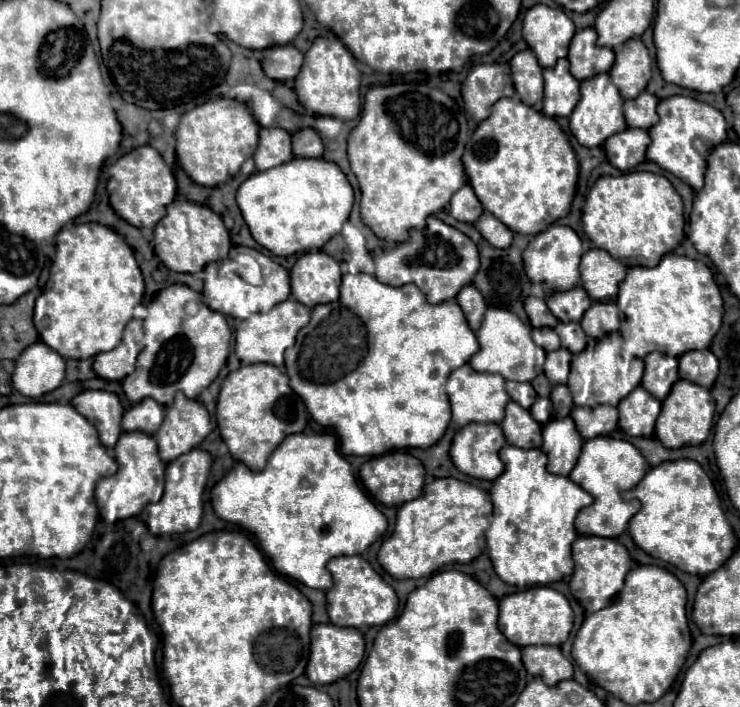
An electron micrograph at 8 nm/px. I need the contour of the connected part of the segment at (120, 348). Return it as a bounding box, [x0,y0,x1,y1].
[93,319,143,381]

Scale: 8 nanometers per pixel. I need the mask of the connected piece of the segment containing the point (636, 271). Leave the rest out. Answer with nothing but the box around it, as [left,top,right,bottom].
[617,253,723,359]

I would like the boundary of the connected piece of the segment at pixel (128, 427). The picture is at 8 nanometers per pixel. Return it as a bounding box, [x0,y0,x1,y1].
[123,399,163,435]

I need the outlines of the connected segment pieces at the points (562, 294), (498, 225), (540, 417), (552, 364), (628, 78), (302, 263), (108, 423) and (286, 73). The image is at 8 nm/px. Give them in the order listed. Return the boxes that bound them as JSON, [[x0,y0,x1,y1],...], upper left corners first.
[[545,285,593,321],[475,211,513,249],[529,397,551,425],[543,349,571,385],[609,37,651,99],[291,251,341,307],[71,391,123,447],[261,43,303,83]]

